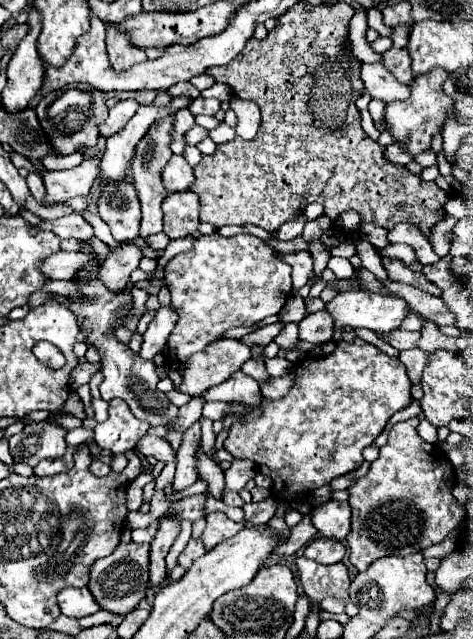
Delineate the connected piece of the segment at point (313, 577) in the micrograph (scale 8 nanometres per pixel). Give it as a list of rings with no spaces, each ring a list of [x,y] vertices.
[[[305,556],[297,558],[299,566],[299,576],[305,594],[313,602],[321,602],[323,598],[339,598],[345,602],[345,613],[350,617],[357,614],[357,606],[351,604],[349,600],[349,584],[351,584],[351,574],[343,562],[325,566],[307,560]]]

